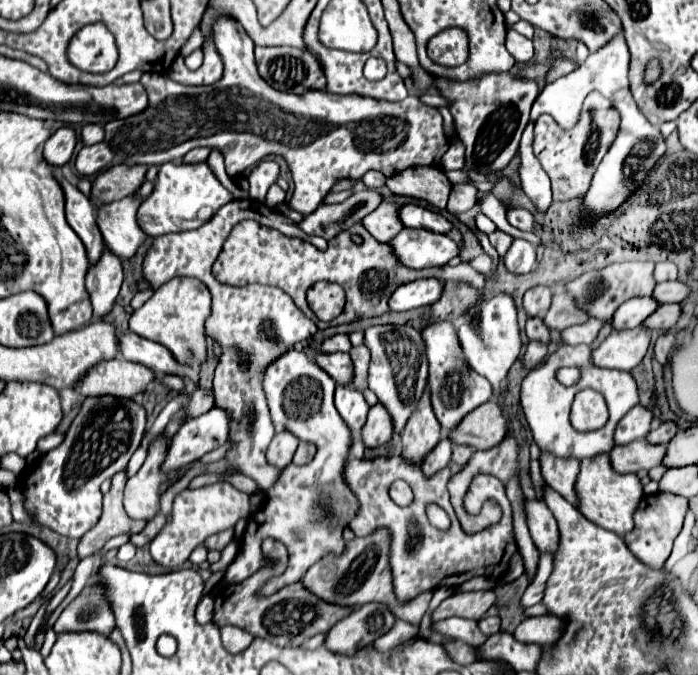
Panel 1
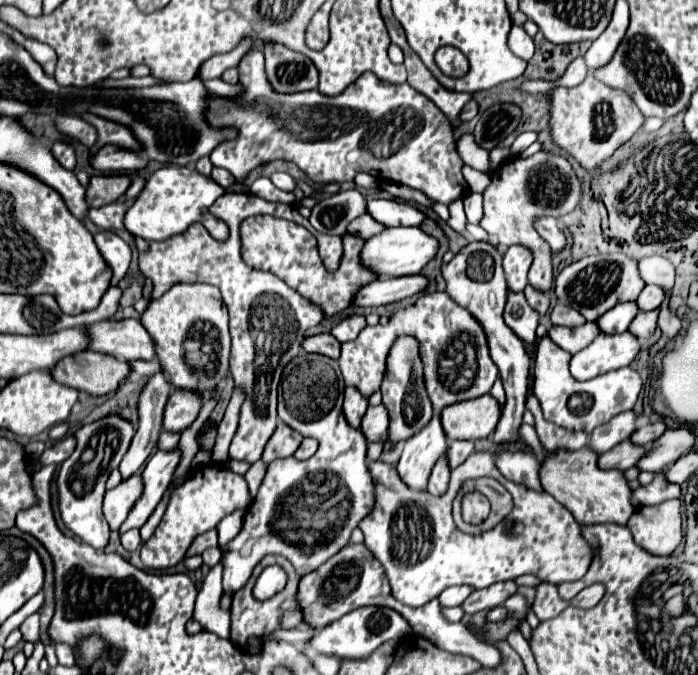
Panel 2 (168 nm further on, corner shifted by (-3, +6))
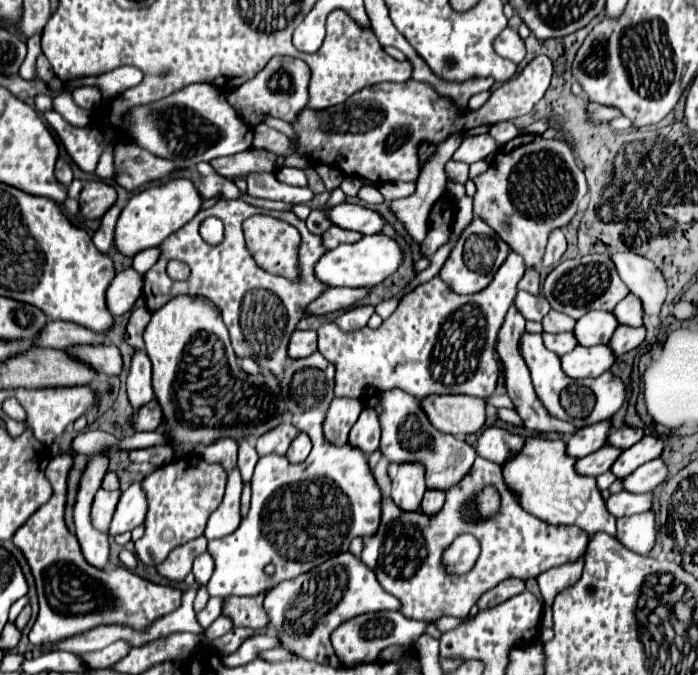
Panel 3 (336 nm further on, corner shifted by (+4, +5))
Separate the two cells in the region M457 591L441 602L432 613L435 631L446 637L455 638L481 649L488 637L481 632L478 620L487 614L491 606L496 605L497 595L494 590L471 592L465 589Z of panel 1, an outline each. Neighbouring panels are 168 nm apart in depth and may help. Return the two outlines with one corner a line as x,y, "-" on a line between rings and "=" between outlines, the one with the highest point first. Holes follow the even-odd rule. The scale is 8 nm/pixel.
465,589
457,591
441,602
432,613
433,621
443,621
449,617
466,618
468,620
481,620
491,606
496,605
497,595
494,590
471,592
=
449,617
443,621
436,621
433,628
435,631
443,633
446,637
455,638
460,642
466,642
476,648
481,649
488,637
481,632
478,620
468,620
466,618

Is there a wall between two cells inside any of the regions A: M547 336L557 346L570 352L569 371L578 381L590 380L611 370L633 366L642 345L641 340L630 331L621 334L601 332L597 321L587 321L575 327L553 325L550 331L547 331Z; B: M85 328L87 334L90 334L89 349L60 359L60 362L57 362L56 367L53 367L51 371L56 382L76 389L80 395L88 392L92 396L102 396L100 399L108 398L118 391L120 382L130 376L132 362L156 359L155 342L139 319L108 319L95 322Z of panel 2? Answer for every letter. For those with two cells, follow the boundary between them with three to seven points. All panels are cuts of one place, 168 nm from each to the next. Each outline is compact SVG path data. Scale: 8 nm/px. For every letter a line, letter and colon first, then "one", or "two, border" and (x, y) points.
A: two, border (601, 332), (584, 347), (571, 355)
B: two, border (89, 349), (102, 351), (131, 362)

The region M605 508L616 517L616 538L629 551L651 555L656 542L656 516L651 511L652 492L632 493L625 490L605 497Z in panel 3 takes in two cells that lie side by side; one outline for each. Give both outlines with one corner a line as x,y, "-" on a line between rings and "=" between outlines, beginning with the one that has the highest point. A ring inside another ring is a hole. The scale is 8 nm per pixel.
625,490
605,497
605,508
613,517
621,518
651,510
652,492
632,493
=
651,510
645,513
616,518
616,538
629,551
651,555
656,542
656,516

